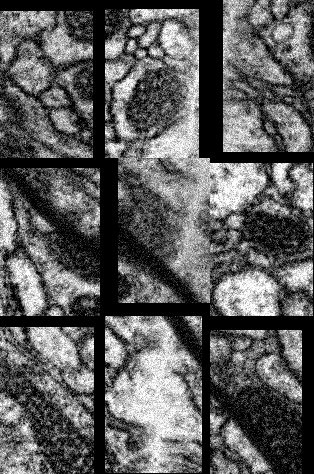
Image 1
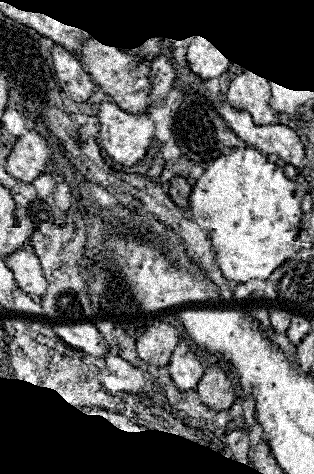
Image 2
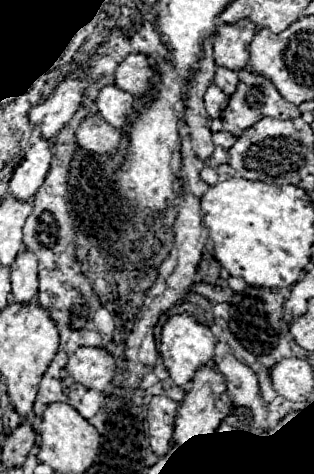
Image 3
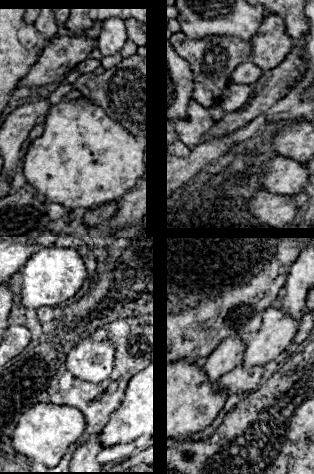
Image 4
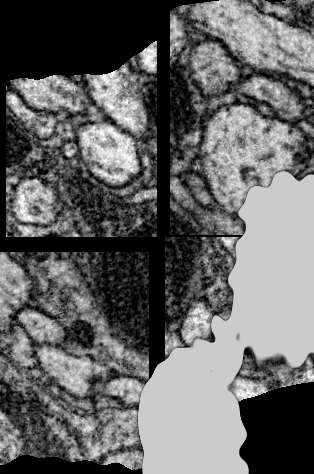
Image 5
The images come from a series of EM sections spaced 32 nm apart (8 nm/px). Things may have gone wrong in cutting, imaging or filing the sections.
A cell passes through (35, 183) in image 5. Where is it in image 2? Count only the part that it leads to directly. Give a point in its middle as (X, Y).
(28, 156)

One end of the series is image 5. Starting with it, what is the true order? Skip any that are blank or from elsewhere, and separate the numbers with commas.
5, 4, 1, 3, 2

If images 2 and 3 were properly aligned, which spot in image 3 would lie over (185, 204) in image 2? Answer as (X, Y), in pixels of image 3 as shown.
(209, 260)

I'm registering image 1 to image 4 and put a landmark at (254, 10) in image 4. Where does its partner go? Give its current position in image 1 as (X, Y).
(47, 33)

